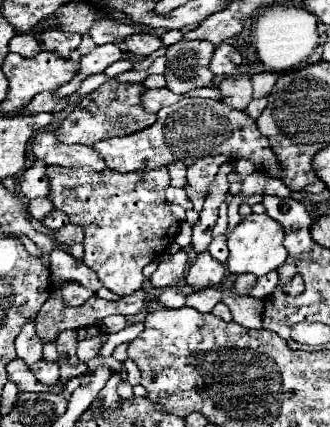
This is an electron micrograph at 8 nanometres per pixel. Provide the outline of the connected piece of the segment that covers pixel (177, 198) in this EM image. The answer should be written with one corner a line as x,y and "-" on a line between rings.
168,186
168,188
166,188
166,200
172,202
172,204
182,206
184,210
192,210
192,202
190,202
190,198
188,198
188,194
186,194
184,188

